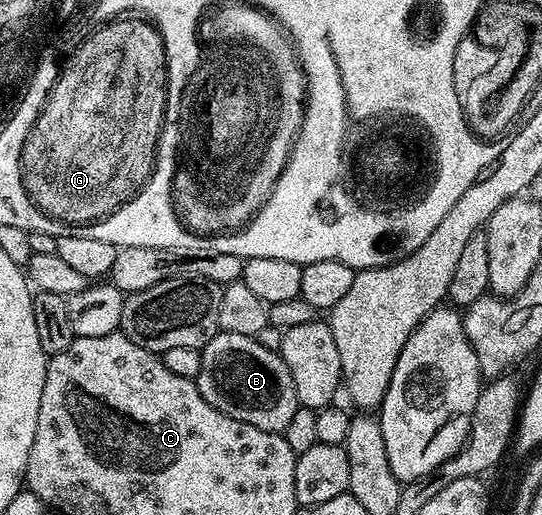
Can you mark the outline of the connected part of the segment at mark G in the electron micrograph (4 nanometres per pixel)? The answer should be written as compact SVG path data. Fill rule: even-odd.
M116 17L102 25L67 56L59 80L45 96L22 150L24 175L35 202L62 219L100 215L120 199L126 199L143 182L143 176L152 173L155 150L161 142L155 123L162 127L165 123L165 115L159 111L159 67L167 67L167 62L158 27L143 17Z

